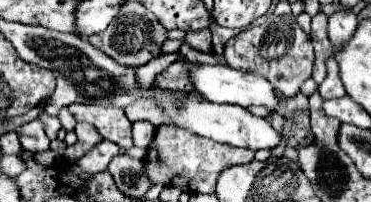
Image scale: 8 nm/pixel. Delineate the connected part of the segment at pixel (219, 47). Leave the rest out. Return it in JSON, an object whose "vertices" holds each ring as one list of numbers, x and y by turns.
{"vertices":[[215,22,209,26,209,30,211,30,211,36,213,36,213,52,215,52,217,58,223,58,223,46,225,46,227,40,233,38,237,32,227,30,227,28,223,28,223,26,215,24]]}

